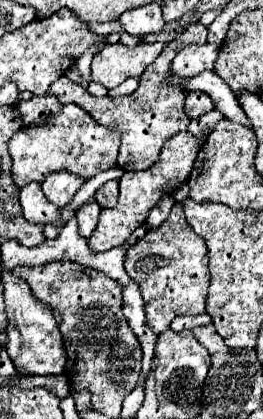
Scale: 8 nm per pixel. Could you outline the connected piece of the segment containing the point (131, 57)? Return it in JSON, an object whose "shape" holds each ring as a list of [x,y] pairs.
{"shape":[[[121,43],[105,45],[103,51],[93,57],[91,77],[107,89],[117,87],[129,77],[141,77],[145,67],[157,59],[163,47],[163,43],[139,43],[135,47]]]}

